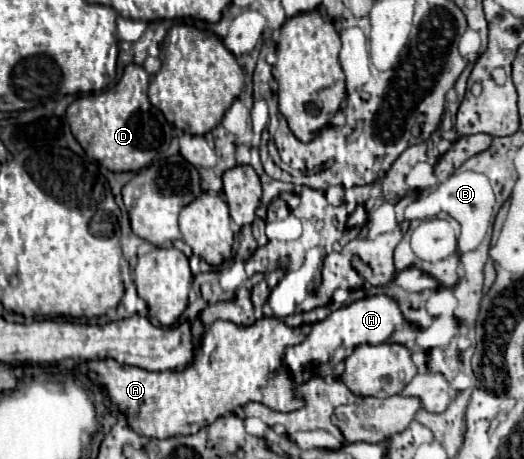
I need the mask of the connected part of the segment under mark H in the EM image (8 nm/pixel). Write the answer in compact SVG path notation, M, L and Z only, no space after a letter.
M386 295L364 297L346 307L340 307L332 311L330 315L326 315L326 319L314 323L308 337L302 343L288 347L288 351L284 351L284 365L290 369L288 375L292 375L292 381L296 385L308 383L312 375L324 375L324 377L334 375L334 367L340 361L344 361L354 351L354 347L364 345L364 343L380 345L402 323L404 323L404 317L396 301Z

